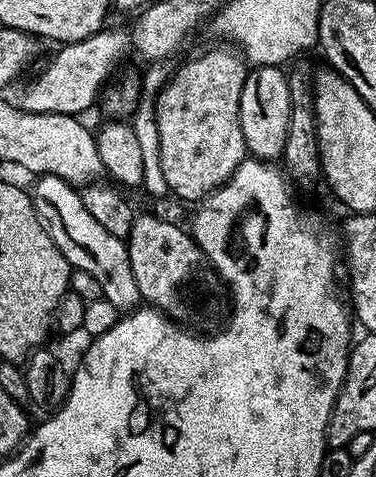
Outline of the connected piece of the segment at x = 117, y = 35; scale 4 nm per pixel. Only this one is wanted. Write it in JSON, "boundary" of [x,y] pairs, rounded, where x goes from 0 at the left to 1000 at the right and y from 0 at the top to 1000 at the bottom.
{"boundary":[[[274,63],[245,71],[199,92],[168,92],[152,105],[144,128],[82,172],[53,208],[53,222],[69,235],[96,239],[170,239],[207,243],[263,216],[277,178],[306,157],[303,140],[335,117],[346,92],[324,67]]]}

